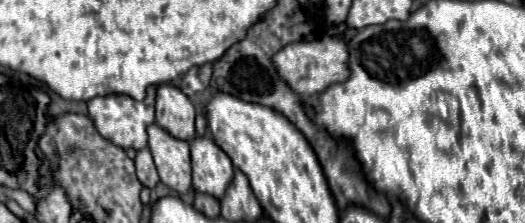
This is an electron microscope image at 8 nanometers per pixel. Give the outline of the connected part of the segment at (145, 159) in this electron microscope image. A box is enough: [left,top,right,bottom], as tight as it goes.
[134,148,158,188]

